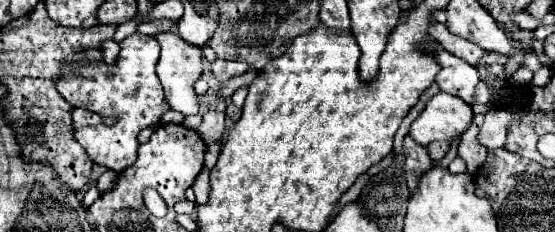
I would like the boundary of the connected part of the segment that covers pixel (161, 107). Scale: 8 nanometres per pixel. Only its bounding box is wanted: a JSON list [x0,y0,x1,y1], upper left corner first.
[57,33,171,173]

